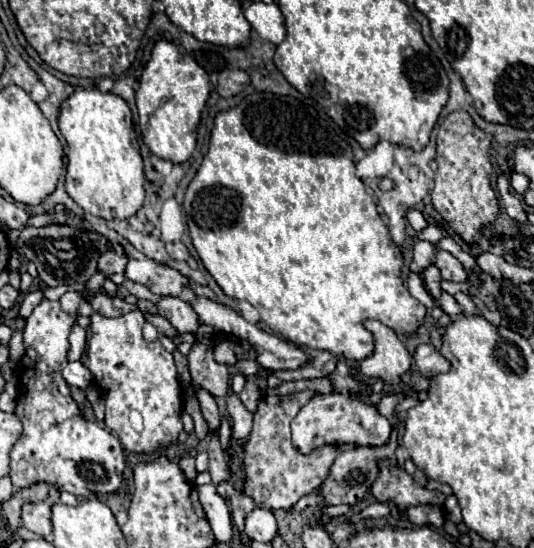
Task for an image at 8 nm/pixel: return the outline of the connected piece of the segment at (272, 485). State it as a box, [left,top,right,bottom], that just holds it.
[244,390,340,510]

